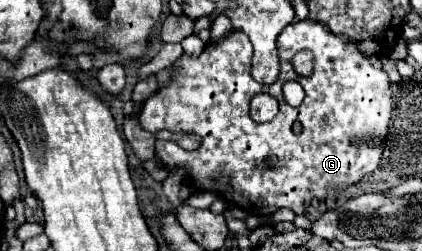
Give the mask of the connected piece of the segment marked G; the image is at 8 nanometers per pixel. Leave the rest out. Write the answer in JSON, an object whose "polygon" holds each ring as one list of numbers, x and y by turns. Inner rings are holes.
{"polygon":[[292,20,278,36,278,56,282,62,282,74,276,84,264,86,258,84,250,76,250,60,252,60,252,44,244,32,234,30,222,40,216,40,214,44,206,44,204,52,200,56,182,54,180,58,186,58,186,62,178,60,172,64,172,76,166,86,162,86,158,92,154,92,140,110,140,124,144,130,158,136,158,132,168,130,172,134,178,132,196,132,202,136,202,144,198,150,188,152,182,150,172,140,156,140,156,158,168,168,182,166,186,168,188,182,192,182,196,188,214,190,222,198,226,198,230,204,236,204,248,214,266,218,274,214,280,208,290,208,294,214,306,214,312,200,324,202,328,194,342,192,348,186,360,182,366,174,378,168,384,142,388,134,388,124,392,118,392,110,396,108,392,98,392,82,384,70,376,70,370,60,344,36,332,34,326,26,322,26,316,20],[302,50,312,50,314,54,314,72,312,76,304,78,298,76,292,68,292,56],[288,80,300,82,300,86,306,92,306,98,300,108,292,108,286,104,282,86],[256,94,270,94,278,100,280,112,274,120,266,124,258,124,250,118,248,106,250,100],[294,124,302,126,300,134,294,134]]}

